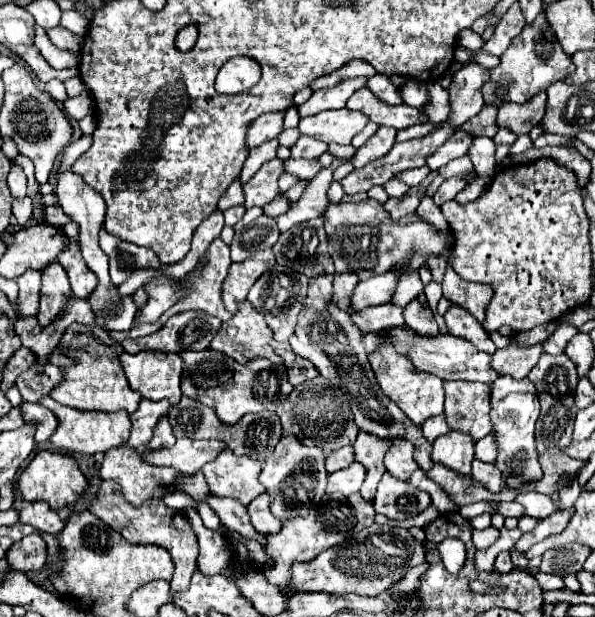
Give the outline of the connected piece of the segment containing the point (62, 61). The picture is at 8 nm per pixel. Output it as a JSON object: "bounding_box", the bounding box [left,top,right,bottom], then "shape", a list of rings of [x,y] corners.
{"bounding_box":[34,25,78,69],"shape":[[[38,25],[34,27],[34,45],[38,47],[38,51],[42,53],[42,57],[54,67],[54,69],[66,69],[66,67],[78,67],[78,53],[72,53],[72,51],[62,51],[62,49],[56,49],[46,31],[40,29]]]}

